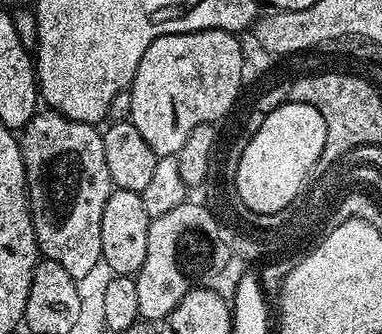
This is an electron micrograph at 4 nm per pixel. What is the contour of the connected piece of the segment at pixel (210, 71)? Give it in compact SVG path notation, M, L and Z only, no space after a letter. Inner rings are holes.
M202 29L196 33L174 33L173 35L159 37L153 43L149 43L145 55L141 55L141 63L137 63L137 75L131 80L129 90L131 95L131 116L129 119L133 123L133 127L137 127L137 131L141 131L145 143L149 143L149 147L153 147L156 157L176 156L181 151L181 147L185 147L185 139L189 139L189 131L193 131L193 127L201 127L211 122L219 123L222 117L234 107L235 100L239 97L239 88L243 85L245 64L243 62L242 45L232 41L233 36L233 33L226 33L220 29ZM191 83L197 83L197 91L191 92Z

